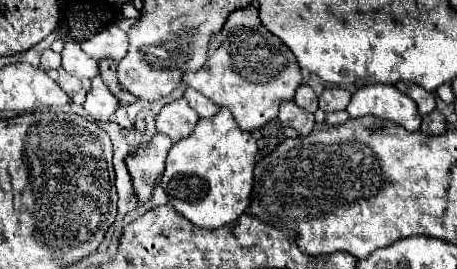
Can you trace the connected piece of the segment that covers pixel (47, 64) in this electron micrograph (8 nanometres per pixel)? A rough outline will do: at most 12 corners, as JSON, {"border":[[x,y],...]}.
{"border":[[43,51],[41,69],[59,69],[61,55]]}

